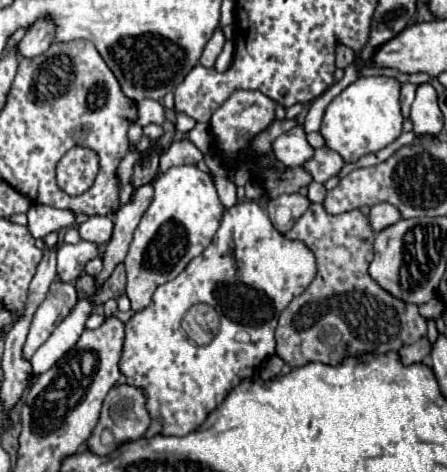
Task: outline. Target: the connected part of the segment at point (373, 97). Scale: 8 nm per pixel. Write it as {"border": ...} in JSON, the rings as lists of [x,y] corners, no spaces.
{"border":[[[386,76],[358,78],[354,84],[344,88],[326,108],[320,134],[326,146],[338,152],[344,162],[356,162],[366,154],[376,154],[378,150],[392,144],[402,134],[402,112],[400,112],[400,82]]]}

